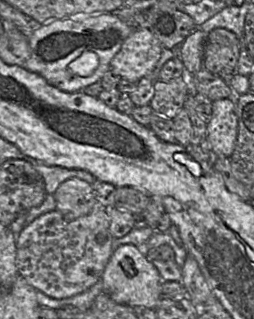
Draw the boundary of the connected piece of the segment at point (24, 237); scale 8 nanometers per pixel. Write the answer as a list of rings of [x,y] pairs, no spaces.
[[[97,206],[89,214],[73,220],[67,220],[58,210],[38,216],[16,237],[18,274],[37,291],[55,299],[82,293],[102,280],[113,253],[107,209]]]

